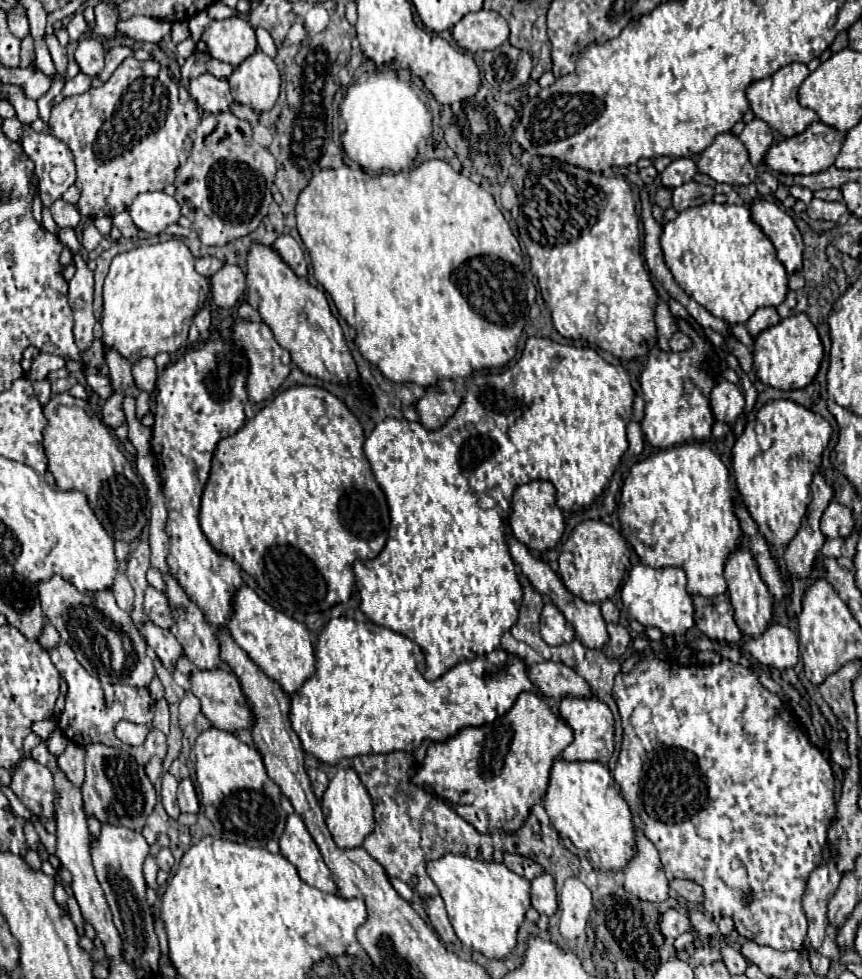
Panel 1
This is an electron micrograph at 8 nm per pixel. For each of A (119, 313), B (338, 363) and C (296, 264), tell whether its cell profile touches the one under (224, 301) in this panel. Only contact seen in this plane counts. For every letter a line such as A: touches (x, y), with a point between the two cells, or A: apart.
A: touches (209, 289)
B: touches (245, 282)
C: apart

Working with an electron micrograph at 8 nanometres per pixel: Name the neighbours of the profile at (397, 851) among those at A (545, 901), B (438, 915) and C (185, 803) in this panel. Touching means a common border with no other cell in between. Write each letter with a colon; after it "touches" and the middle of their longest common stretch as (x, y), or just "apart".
A: apart
B: touches (430, 897)
C: apart

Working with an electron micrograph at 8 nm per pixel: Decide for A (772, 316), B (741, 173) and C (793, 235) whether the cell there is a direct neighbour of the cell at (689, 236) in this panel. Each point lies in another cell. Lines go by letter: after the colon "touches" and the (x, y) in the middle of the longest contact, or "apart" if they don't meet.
A: touches (756, 310)
B: apart
C: touches (770, 241)

